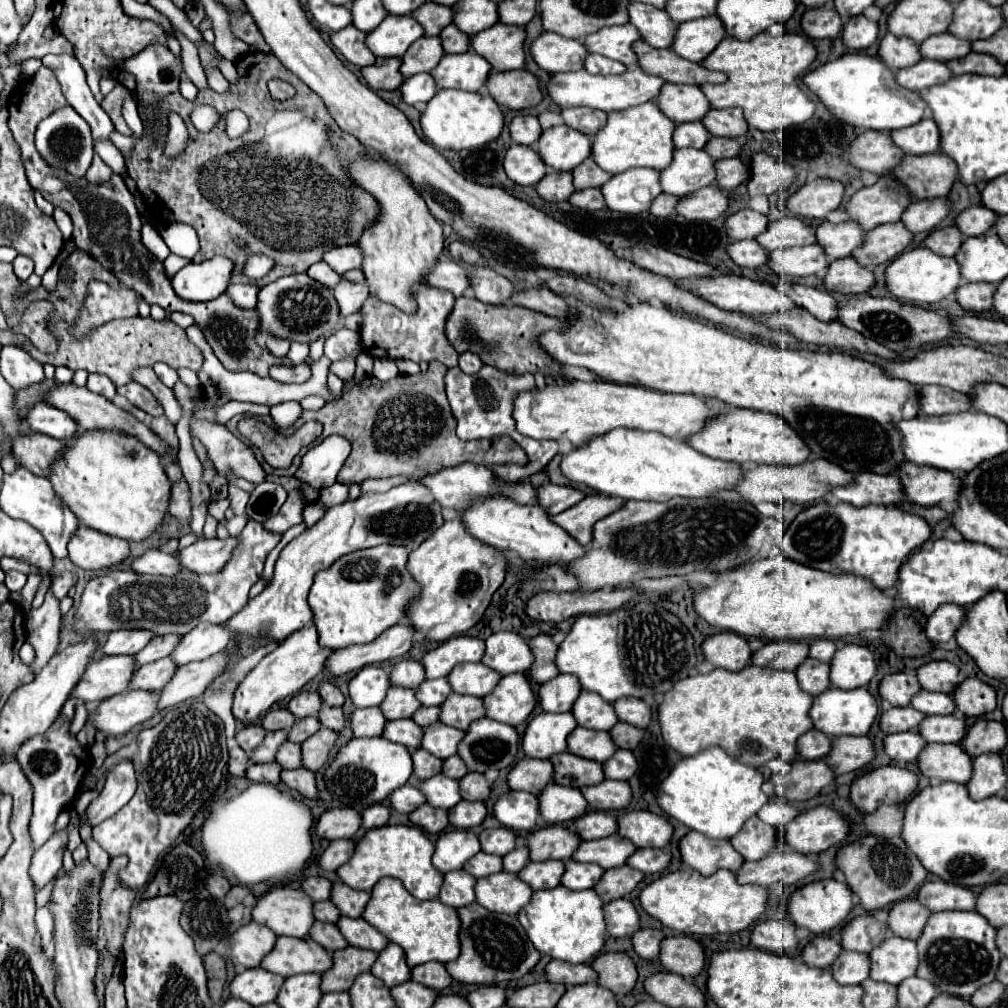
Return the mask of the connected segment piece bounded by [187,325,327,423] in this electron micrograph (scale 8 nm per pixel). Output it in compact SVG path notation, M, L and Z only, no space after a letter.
M191 325L187 327L187 339L203 353L203 367L199 369L197 377L199 381L205 385L209 383L217 397L211 399L211 397L203 397L203 407L195 409L194 416L197 419L203 419L203 421L211 421L215 423L217 421L217 415L215 415L215 407L221 407L225 405L227 401L249 401L249 403L261 403L261 405L277 405L277 403L285 403L285 401L301 401L309 395L317 395L317 397L323 397L327 401L327 359L325 361L315 361L313 363L313 375L309 381L301 383L301 385L289 385L289 383L279 383L279 381L273 381L269 377L259 377L259 375L253 375L253 373L233 373L233 371L227 371L221 361L213 355L211 347L207 345L205 337L201 335L201 329L197 325Z

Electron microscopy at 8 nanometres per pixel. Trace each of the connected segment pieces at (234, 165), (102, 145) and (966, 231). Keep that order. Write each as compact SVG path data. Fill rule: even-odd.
M249 51L245 57L237 59L237 81L231 83L231 89L227 93L215 93L213 89L201 89L197 95L197 101L187 101L179 91L171 93L163 99L163 109L175 109L187 123L191 143L187 151L177 159L167 159L163 155L165 147L165 135L167 135L167 123L163 125L161 139L151 145L145 137L141 137L131 153L131 159L127 161L129 177L135 179L139 191L143 193L147 209L155 211L157 217L161 217L165 223L171 221L183 221L191 227L195 227L199 235L201 248L192 262L202 263L211 259L217 253L225 253L229 259L235 261L235 273L233 283L253 283L253 279L243 275L243 267L249 255L267 255L275 261L275 267L271 273L267 273L263 279L255 281L261 283L259 287L289 275L289 273L305 273L313 263L323 259L323 253L331 251L333 247L341 245L355 245L365 231L365 227L371 227L371 223L377 221L379 215L379 203L373 199L371 193L357 187L349 177L349 171L341 165L341 159L337 155L337 147L329 139L329 127L323 119L331 119L329 111L321 97L317 97L297 75L293 75L289 69L283 67L283 63L275 55ZM271 77L291 83L296 89L293 99L287 101L275 101L271 99L267 91L267 81ZM197 103L209 103L219 113L227 113L233 109L243 111L249 117L249 131L243 133L237 139L229 139L223 127L223 121L219 127L215 127L209 133L201 133L193 127L189 121L189 115ZM235 237L241 237L247 247L241 251L233 243Z
M97 139L95 141L95 153L121 177L127 177L125 173L125 161L121 157L121 153L117 151L117 147L109 141L109 139Z
M967 207L963 209L957 219L955 219L955 225L957 229L961 231L961 235L967 235L967 237L975 237L975 235L983 235L987 233L993 223L995 223L997 215L993 211L989 211L987 207Z

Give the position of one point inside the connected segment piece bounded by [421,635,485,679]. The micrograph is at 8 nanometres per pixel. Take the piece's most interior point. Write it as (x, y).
(438, 662)

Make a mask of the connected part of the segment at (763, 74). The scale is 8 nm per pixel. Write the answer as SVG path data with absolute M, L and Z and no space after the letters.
M763 31L749 41L735 41L733 37L725 37L719 47L705 61L701 61L701 65L723 71L729 79L723 85L705 83L701 91L705 93L713 109L743 109L749 127L755 127L759 131L785 129L793 123L803 123L815 111L815 105L809 101L797 81L815 61L815 57L817 49L803 35L785 33L773 37Z

